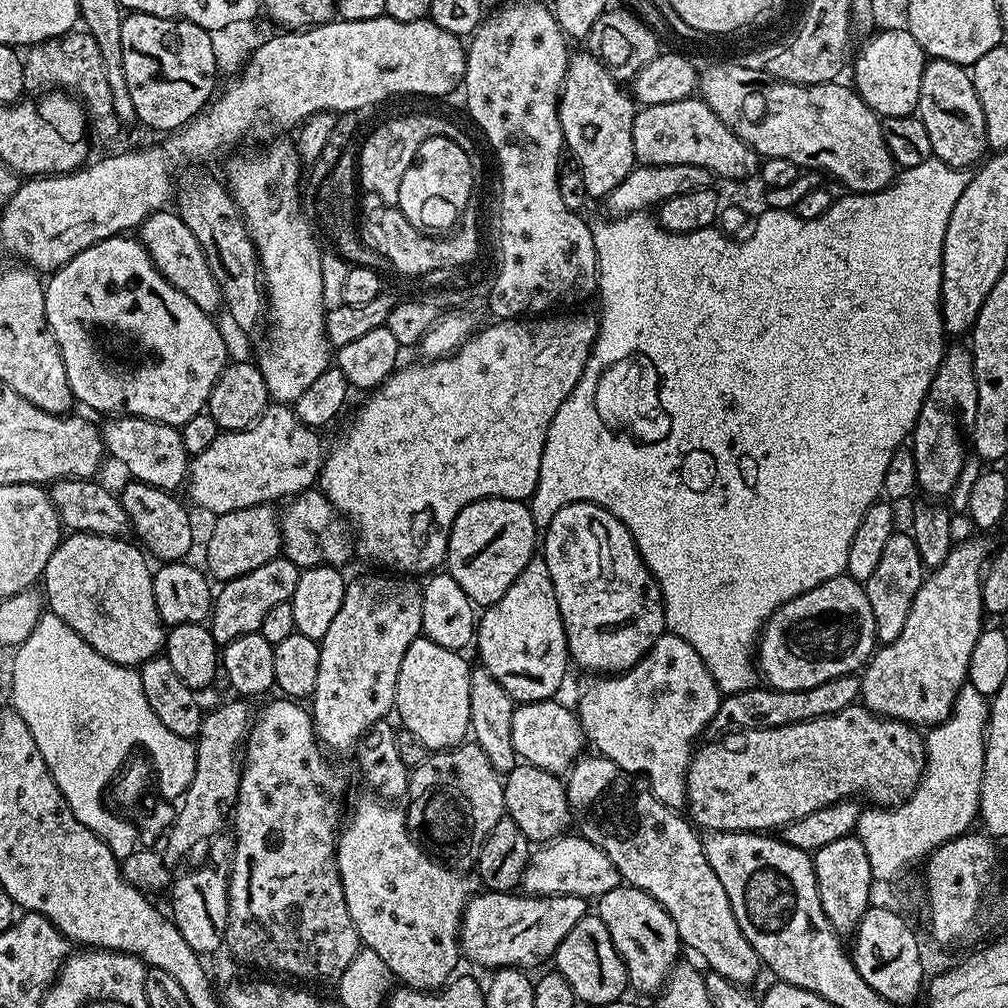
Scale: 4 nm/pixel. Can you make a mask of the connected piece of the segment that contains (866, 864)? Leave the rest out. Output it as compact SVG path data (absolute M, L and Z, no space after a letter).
M852 834L838 838L837 841L830 842L829 845L822 846L814 852L812 865L816 875L820 905L826 918L830 918L830 926L834 926L834 930L841 937L851 937L873 903L874 881L866 846L862 846L862 842Z

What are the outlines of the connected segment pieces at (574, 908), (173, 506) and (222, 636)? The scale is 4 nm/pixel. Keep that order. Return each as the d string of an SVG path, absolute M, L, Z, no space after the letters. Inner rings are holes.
M477 891L464 908L460 917L460 947L465 957L474 963L481 964L487 970L497 968L518 968L533 970L543 960L551 961L555 957L558 946L582 918L589 915L590 904L583 896L529 896L516 892Z
M128 482L124 489L119 489L118 495L122 510L126 510L131 531L134 536L136 532L135 539L143 545L149 557L157 556L160 562L184 560L187 557L187 552L192 548L192 520L187 510L172 497L175 495L171 491L149 484Z
M278 555L270 562L266 562L266 566L258 566L258 570L250 570L250 574L242 574L238 578L227 581L223 585L224 588L215 593L214 603L212 606L212 614L210 617L210 627L212 636L217 645L223 646L234 642L234 638L242 638L242 634L250 634L251 632L259 632L262 621L266 618L266 613L274 606L278 606L278 602L289 602L294 594L294 586L298 586L298 578L301 569L294 566L294 562L287 560L284 555Z

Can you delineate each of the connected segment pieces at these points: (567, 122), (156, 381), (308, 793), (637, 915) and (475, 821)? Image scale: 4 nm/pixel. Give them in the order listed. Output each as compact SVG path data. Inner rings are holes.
M581 50L577 56L575 53L571 57L564 87L560 89L560 121L567 151L576 155L576 160L580 163L577 164L578 171L586 182L589 197L592 198L607 198L614 186L618 186L622 178L626 178L626 174L630 174L638 164L634 154L634 118L638 108L631 95L620 88L623 88L621 81L613 78L611 72L592 57L591 52Z
M121 234L111 236L108 240L98 242L82 254L70 258L66 266L57 268L55 272L47 277L44 289L44 301L46 302L46 318L48 319L48 329L54 334L54 338L60 347L62 362L66 366L66 378L70 382L70 390L77 401L80 400L88 408L93 408L96 412L108 412L104 414L119 414L122 416L141 416L147 420L157 420L163 424L182 426L190 418L194 418L202 411L205 411L210 390L216 385L217 378L224 373L226 365L229 363L228 344L224 341L222 333L216 329L216 324L211 315L203 312L199 306L186 294L182 294L165 276L154 266L154 262L148 256L148 251L139 239L129 238Z
M279 698L273 704L268 704L264 709L261 710L260 716L255 717L254 723L251 725L250 731L246 737L246 747L242 752L243 764L240 769L240 789L236 795L236 807L234 809L234 820L236 816L236 852L231 853L230 856L230 871L228 874L228 929L224 935L226 941L226 948L232 951L232 956L236 960L241 960L244 964L253 964L256 968L273 968L276 972L285 972L288 976L297 976L297 981L308 982L304 980L332 980L335 981L338 977L344 973L346 966L350 966L350 962L356 956L357 952L360 951L362 945L360 943L360 935L358 930L354 926L354 922L350 918L350 910L346 906L346 898L342 894L342 882L340 881L340 871L336 865L336 842L338 839L338 833L342 828L342 816L340 820L340 795L344 792L344 784L342 781L336 777L336 772L334 769L328 765L328 760L324 755L326 755L325 749L322 747L317 735L316 735L316 725L312 722L312 717L310 715L309 709L307 707L301 706L297 701L291 698Z
M621 883L619 888L606 890L595 901L594 912L606 922L606 930L610 930L610 938L628 971L629 985L640 992L659 993L681 959L682 951L680 935L668 911L650 894Z
M474 742L433 751L418 767L411 769L407 800L409 829L421 837L424 835L436 847L435 855L443 863L464 870L473 867L482 842L486 842L490 830L494 830L494 822L506 814L501 773L490 766L486 750Z

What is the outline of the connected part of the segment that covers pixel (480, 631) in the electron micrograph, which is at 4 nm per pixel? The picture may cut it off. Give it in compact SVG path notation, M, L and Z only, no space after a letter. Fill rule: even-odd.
M537 554L526 562L526 570L510 582L510 590L498 598L498 602L487 605L479 613L474 637L474 649L480 655L479 663L496 679L498 686L510 694L516 704L533 704L539 700L551 700L564 684L564 675L570 669L568 639L558 610L558 594L554 594L554 582L543 555Z

